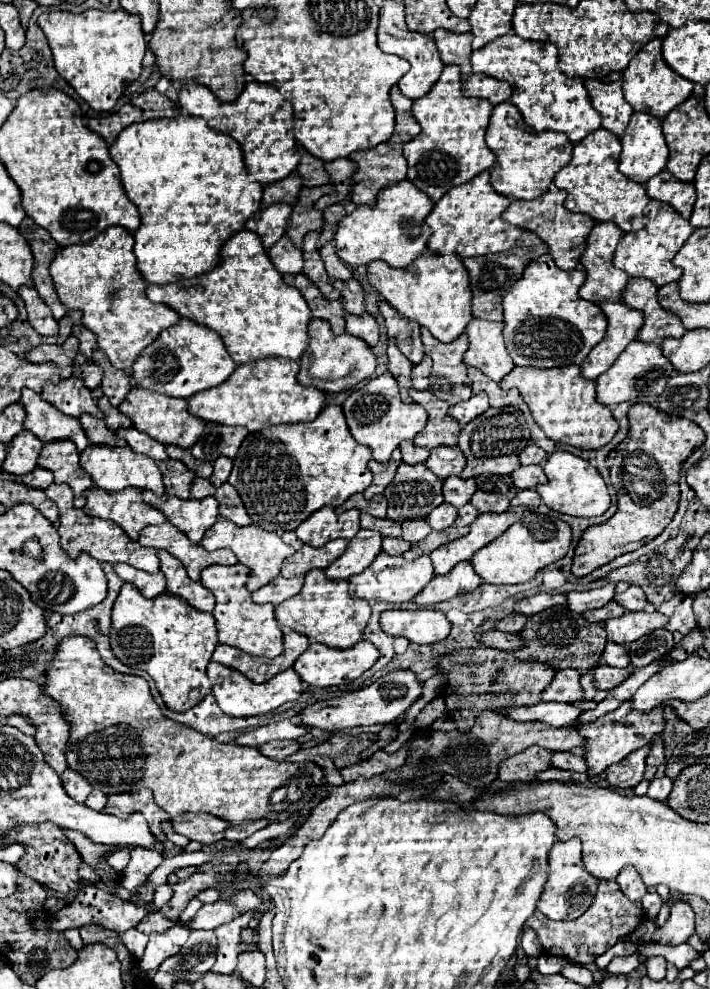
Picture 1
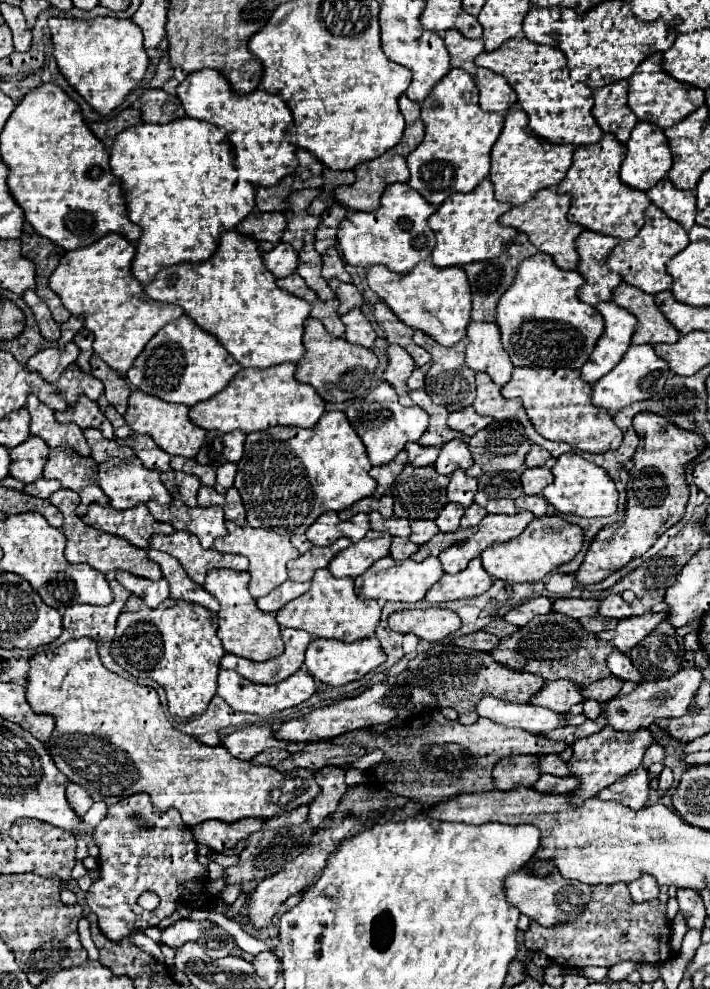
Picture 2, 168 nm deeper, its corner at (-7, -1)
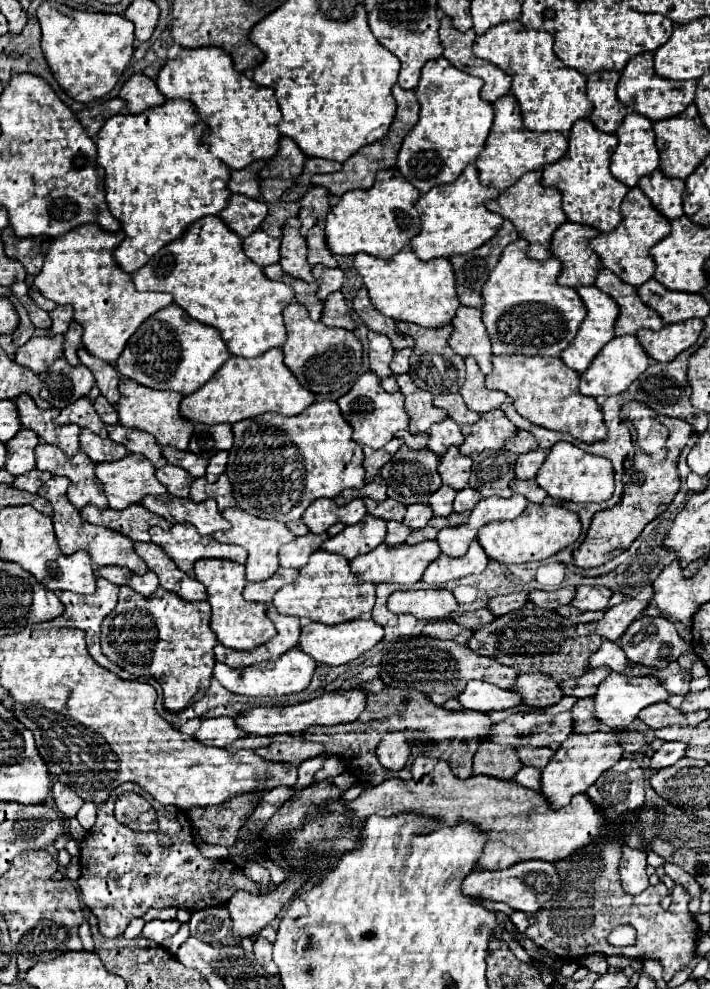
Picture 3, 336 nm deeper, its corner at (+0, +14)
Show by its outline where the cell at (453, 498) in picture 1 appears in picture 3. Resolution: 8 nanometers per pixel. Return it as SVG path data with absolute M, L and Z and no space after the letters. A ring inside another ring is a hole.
M449 447L441 455L441 463L439 463L437 471L443 479L443 485L447 485L455 491L461 491L467 487L467 481L469 481L471 457L463 457L457 447Z

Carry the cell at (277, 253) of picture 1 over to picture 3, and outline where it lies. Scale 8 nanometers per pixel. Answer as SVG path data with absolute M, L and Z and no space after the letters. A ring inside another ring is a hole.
M257 229L251 237L243 239L245 255L259 267L267 267L279 261L279 239L269 237L265 231Z

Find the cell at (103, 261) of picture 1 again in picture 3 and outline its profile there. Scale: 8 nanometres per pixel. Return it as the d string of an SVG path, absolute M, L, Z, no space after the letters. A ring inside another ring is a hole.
M87 223L75 227L53 239L45 253L43 269L35 277L35 287L45 299L75 309L75 321L83 327L83 347L107 363L119 359L123 345L147 317L173 303L169 293L139 293L135 289L131 275L121 271L113 259L119 241L123 241L123 231L107 233Z

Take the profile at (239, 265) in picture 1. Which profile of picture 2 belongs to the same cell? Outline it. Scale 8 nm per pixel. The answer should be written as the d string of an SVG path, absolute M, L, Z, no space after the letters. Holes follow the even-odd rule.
M224 232L214 256L198 266L176 264L144 286L146 294L158 302L184 308L196 324L214 334L234 360L248 368L270 368L282 362L300 362L306 348L302 344L304 322L312 308L306 300L282 292L274 274L264 266L262 252L254 238L240 232Z

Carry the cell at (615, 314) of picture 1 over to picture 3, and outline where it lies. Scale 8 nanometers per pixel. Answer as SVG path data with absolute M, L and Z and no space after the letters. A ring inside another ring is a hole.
M595 285L591 287L577 287L577 295L581 297L587 315L579 327L579 333L571 341L571 345L559 355L567 367L583 373L595 355L615 337L615 303L605 293L599 293Z

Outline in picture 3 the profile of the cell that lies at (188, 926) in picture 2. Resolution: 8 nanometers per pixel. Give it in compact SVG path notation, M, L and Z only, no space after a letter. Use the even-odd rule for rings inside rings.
M175 919L173 921L149 921L149 923L145 923L145 927L141 931L141 937L151 939L155 943L161 943L163 939L175 935L177 929L179 929L179 925L181 923L175 921Z

